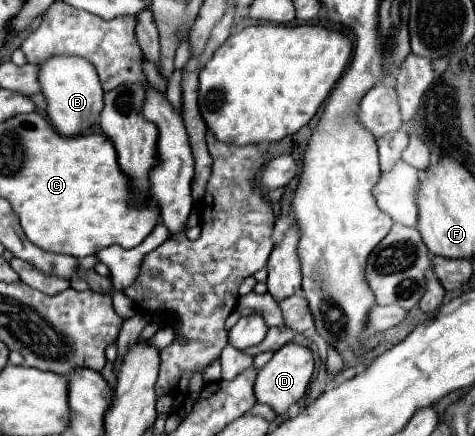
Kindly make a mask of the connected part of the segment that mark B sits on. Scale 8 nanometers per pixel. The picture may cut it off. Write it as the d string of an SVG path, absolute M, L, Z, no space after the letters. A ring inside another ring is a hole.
M52 57L40 65L40 85L48 101L46 113L52 127L68 137L90 129L104 109L104 91L96 69L82 57Z

